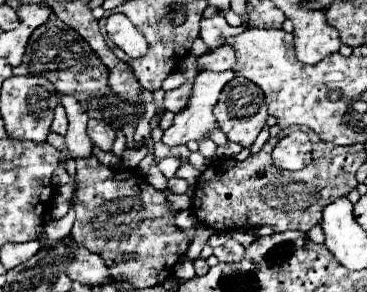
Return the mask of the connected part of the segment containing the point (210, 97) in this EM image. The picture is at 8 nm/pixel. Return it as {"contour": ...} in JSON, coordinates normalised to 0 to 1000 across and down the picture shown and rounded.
{"contour":[[[550,240],[550,247],[534,260],[534,274],[529,274],[523,322],[518,322],[518,336],[512,336],[507,363],[501,363],[490,384],[480,384],[474,425],[447,452],[441,486],[447,486],[452,500],[507,493],[507,486],[518,486],[518,479],[545,486],[545,479],[567,473],[578,445],[594,445],[594,418],[589,418],[589,404],[583,404],[578,377],[583,377],[583,363],[589,363],[589,349],[594,349],[594,329],[599,329],[605,301],[610,301],[610,295],[616,295],[638,260],[643,260],[643,247],[638,247],[638,240],[610,240],[610,247],[572,247],[572,240]]]}

